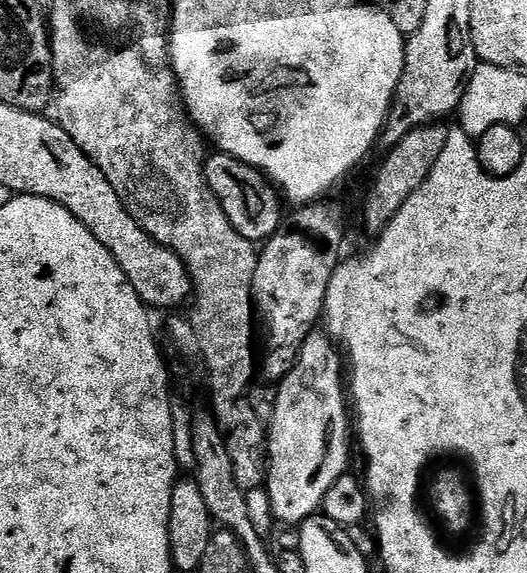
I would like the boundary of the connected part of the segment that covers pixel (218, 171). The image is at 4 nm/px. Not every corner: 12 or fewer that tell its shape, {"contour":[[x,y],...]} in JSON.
{"contour":[[212,152],[204,183],[238,236],[281,229],[281,195],[255,166]]}

